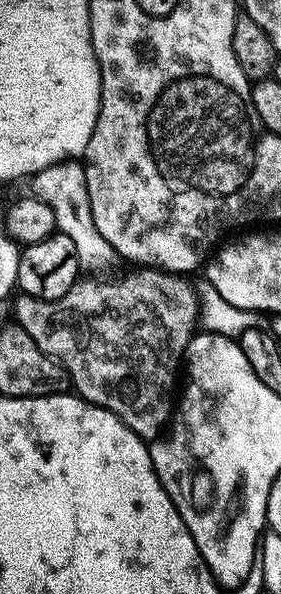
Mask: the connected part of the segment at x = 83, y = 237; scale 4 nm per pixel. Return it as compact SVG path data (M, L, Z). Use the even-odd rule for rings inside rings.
M68 160L53 164L41 172L30 175L30 182L30 193L45 200L45 204L53 208L56 231L73 240L73 245L77 247L77 260L84 271L107 270L117 262L115 249L109 244L109 240L105 240L105 236L101 236L101 232L97 232L97 224L93 224L93 212L89 208L89 192L85 184L82 161Z

